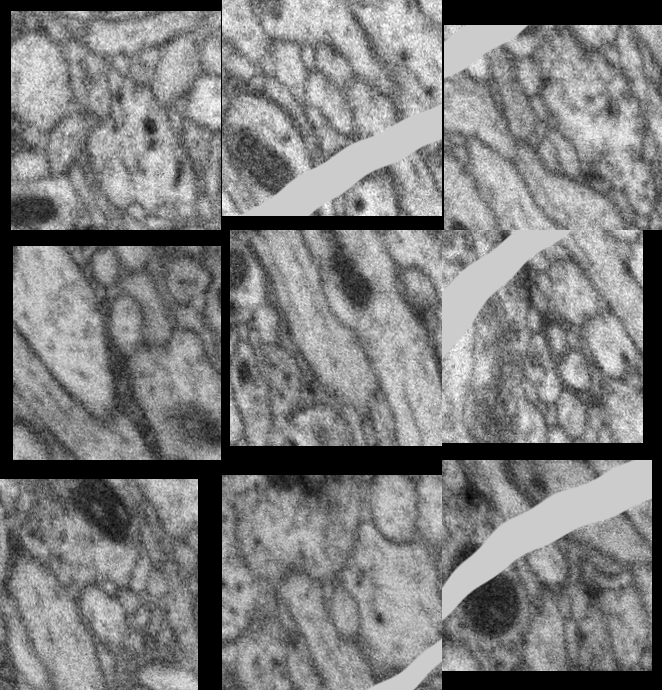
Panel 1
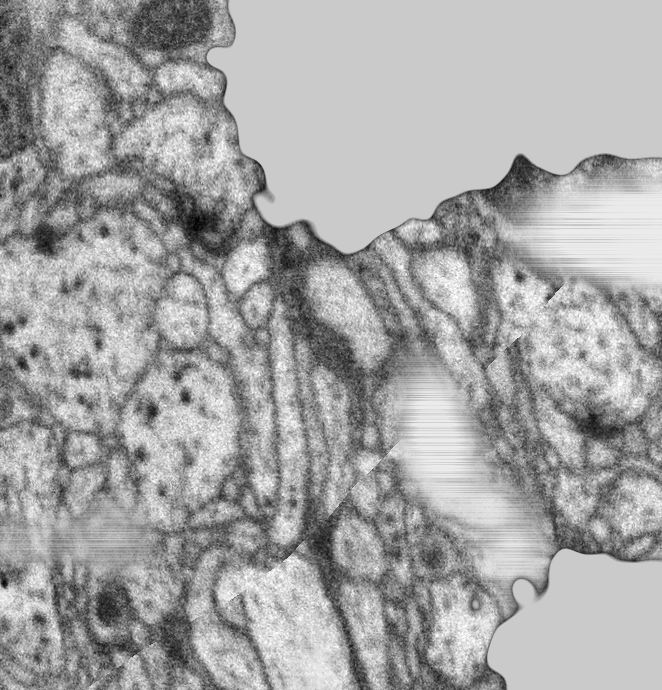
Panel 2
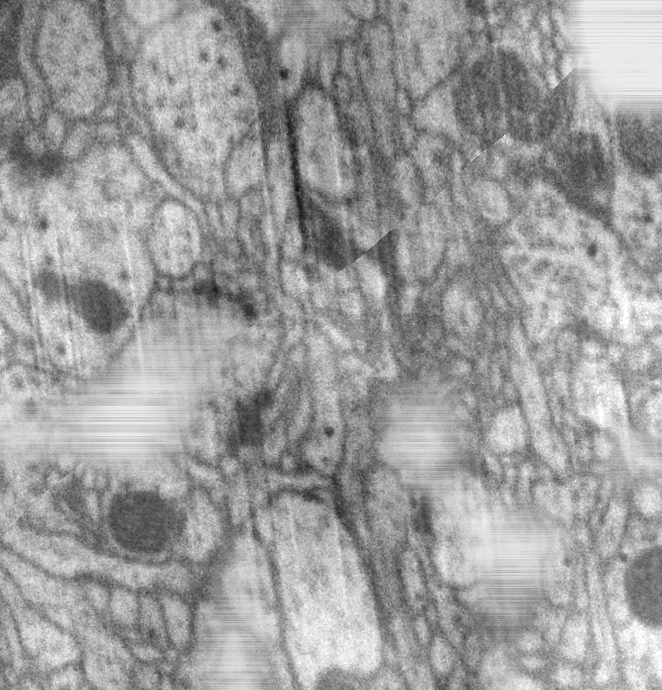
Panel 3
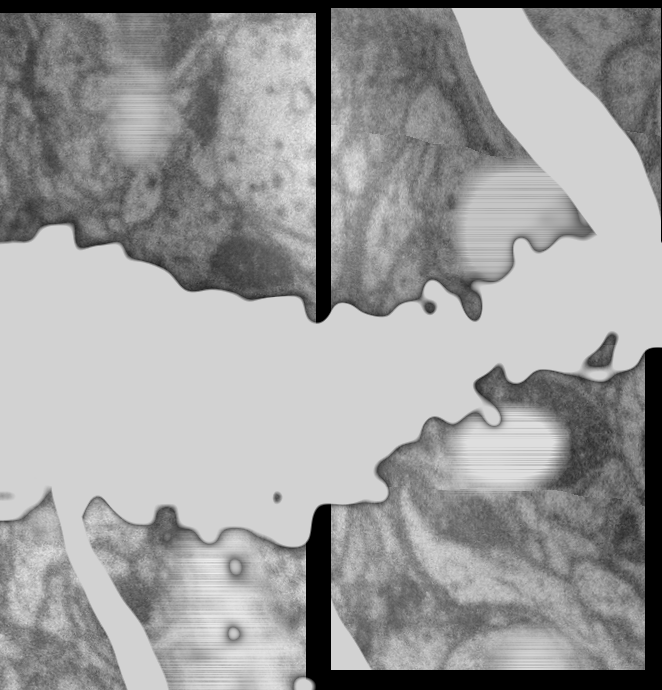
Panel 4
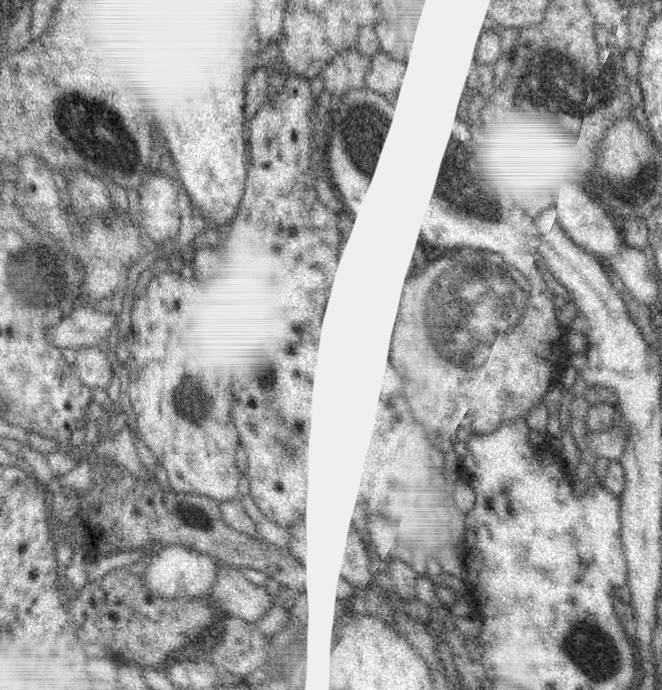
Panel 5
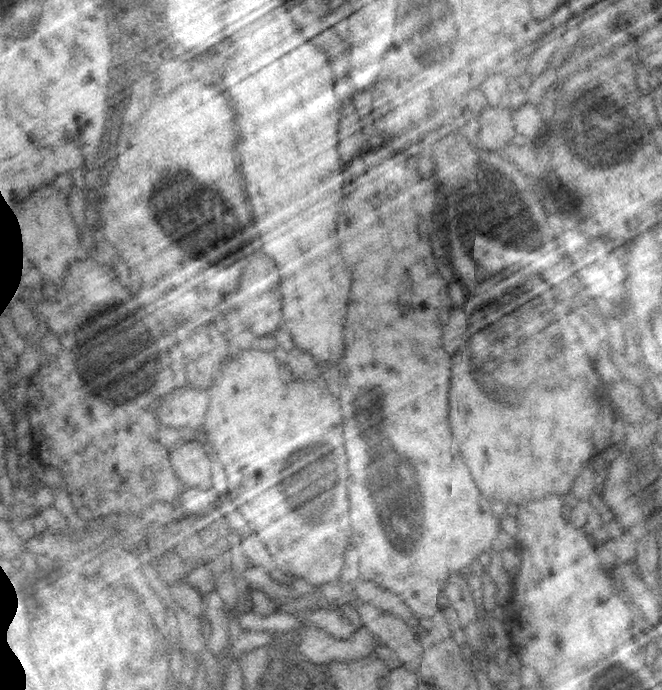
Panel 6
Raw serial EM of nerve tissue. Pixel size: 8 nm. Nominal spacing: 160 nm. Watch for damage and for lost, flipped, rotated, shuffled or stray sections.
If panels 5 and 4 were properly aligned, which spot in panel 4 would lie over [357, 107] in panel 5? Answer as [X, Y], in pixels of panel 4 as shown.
[401, 471]

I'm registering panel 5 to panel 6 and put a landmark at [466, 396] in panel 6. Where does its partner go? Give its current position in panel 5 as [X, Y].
[418, 359]

